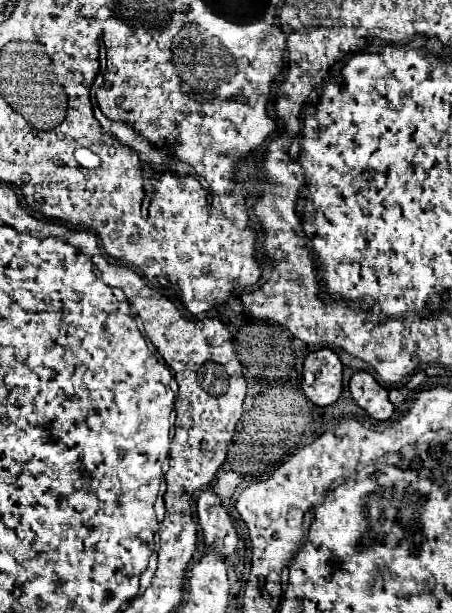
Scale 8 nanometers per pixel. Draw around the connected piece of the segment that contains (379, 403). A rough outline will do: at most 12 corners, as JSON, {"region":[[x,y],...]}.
{"region":[[367,372],[349,380],[353,400],[373,418],[387,420],[393,404]]}

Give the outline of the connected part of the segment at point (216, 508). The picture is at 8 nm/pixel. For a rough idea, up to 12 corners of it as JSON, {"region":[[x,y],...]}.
{"region":[[213,490],[197,498],[197,520],[211,550],[238,547],[234,523]]}

